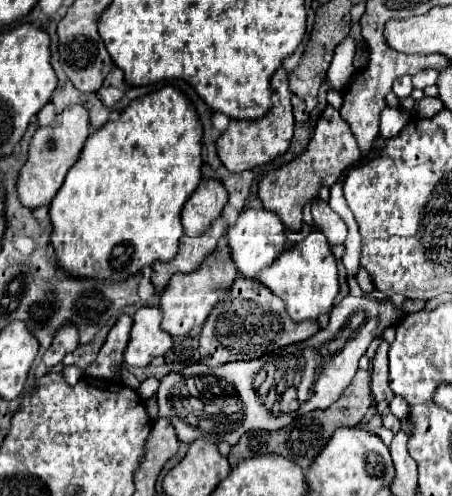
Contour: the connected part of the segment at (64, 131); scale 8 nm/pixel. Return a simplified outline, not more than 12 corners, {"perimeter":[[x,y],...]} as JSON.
{"perimeter":[[70,106],[32,136],[16,194],[48,206],[90,136],[88,110]]}

